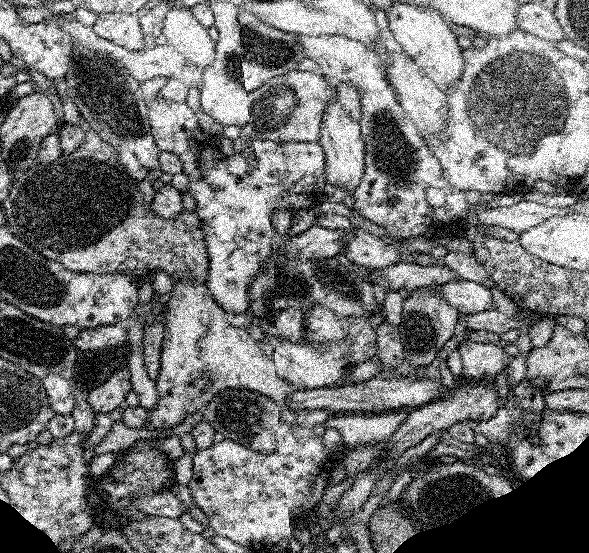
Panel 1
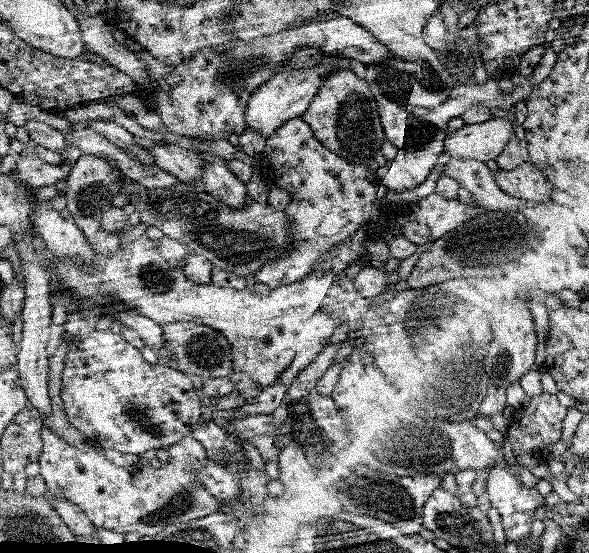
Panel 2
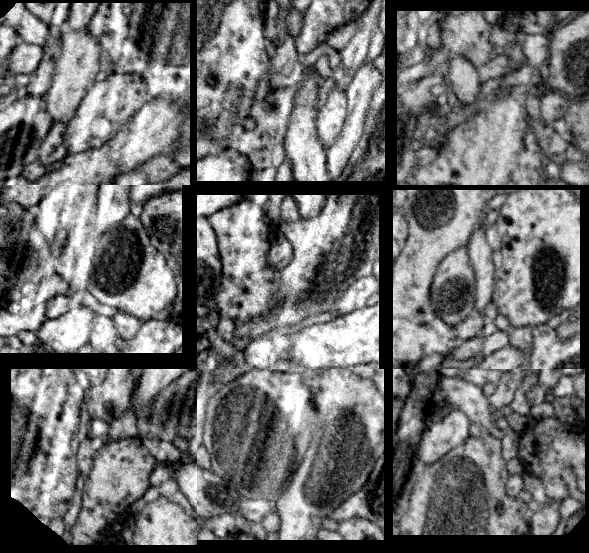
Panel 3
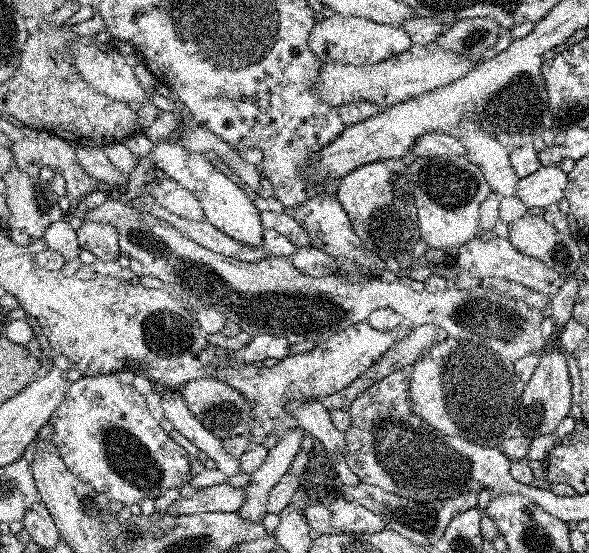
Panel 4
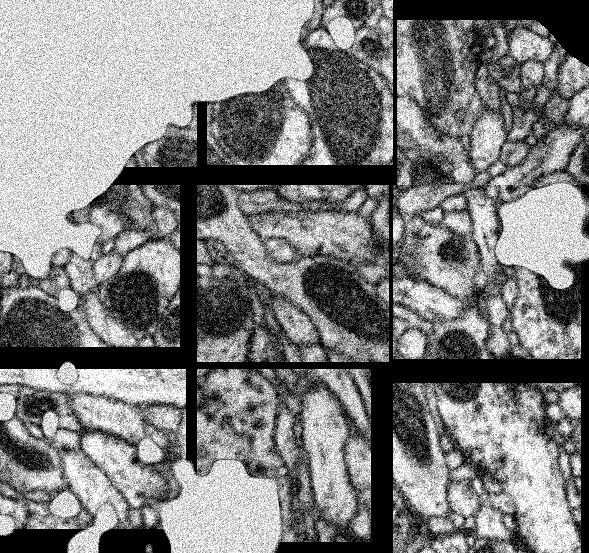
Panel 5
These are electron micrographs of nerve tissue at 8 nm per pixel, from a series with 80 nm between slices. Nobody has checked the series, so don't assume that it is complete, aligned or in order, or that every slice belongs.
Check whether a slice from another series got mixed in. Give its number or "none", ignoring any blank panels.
none

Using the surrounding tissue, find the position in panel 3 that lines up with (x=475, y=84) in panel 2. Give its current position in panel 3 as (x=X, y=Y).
(x=35, y=286)

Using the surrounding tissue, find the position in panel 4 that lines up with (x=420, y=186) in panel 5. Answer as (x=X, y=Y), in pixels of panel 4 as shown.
(x=293, y=451)

